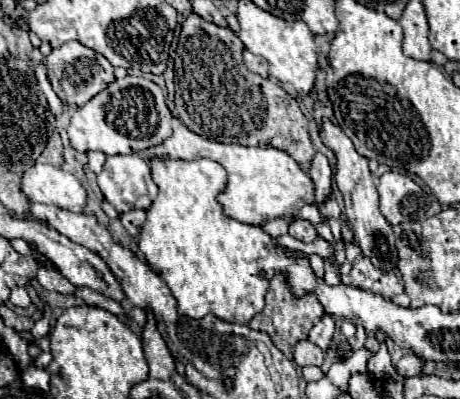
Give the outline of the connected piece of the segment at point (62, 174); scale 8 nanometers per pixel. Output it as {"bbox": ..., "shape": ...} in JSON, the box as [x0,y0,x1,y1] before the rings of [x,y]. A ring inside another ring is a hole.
{"bbox":[21,163,87,213],"shape":[[[47,163],[25,169],[21,189],[33,203],[55,205],[73,213],[81,213],[87,201],[87,193],[73,173]]]}

